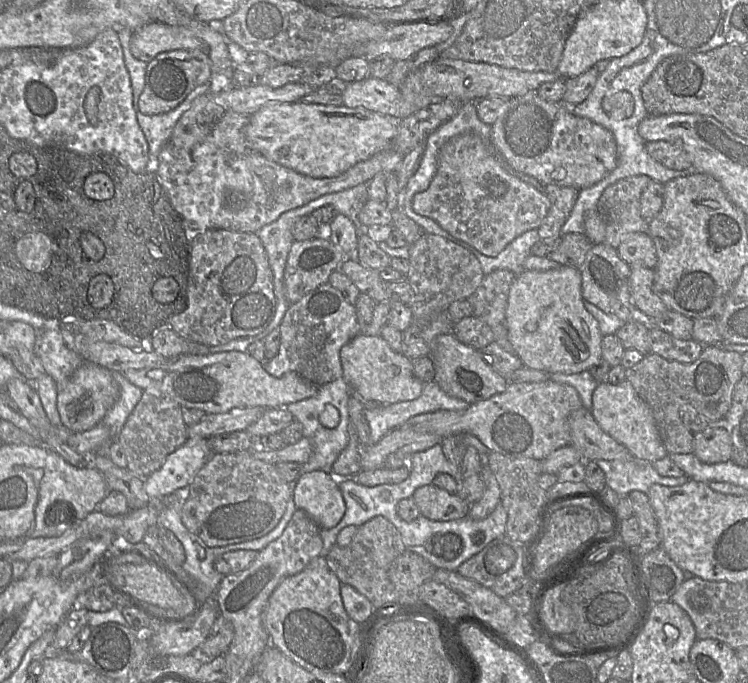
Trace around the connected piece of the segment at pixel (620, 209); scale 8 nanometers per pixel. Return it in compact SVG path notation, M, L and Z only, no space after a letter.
M646 175L632 176L603 191L596 209L606 220L605 244L617 248L626 235L647 233L648 221L641 215L640 198L651 180Z

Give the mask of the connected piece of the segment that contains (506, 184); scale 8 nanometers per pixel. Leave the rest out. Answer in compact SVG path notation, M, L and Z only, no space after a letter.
M464 133L448 140L438 153L437 171L427 190L414 195L413 210L436 221L455 238L480 253L495 257L516 237L537 229L550 208L547 195L510 173L510 166L475 133Z

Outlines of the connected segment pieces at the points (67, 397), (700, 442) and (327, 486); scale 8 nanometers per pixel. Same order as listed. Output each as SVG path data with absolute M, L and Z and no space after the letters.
M84 362L58 388L57 410L62 425L71 432L83 432L101 423L107 411L115 403L119 387L108 368L92 362Z
M723 428L694 433L693 454L704 464L727 462L732 457L732 440Z
M323 470L302 474L296 480L293 490L296 508L305 511L322 530L335 527L345 514L346 505L338 483L339 479Z

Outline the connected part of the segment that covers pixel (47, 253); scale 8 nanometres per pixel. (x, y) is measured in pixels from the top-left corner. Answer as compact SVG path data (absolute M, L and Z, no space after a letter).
M27 233L14 242L12 249L14 257L22 267L40 273L51 263L54 242L43 233Z

